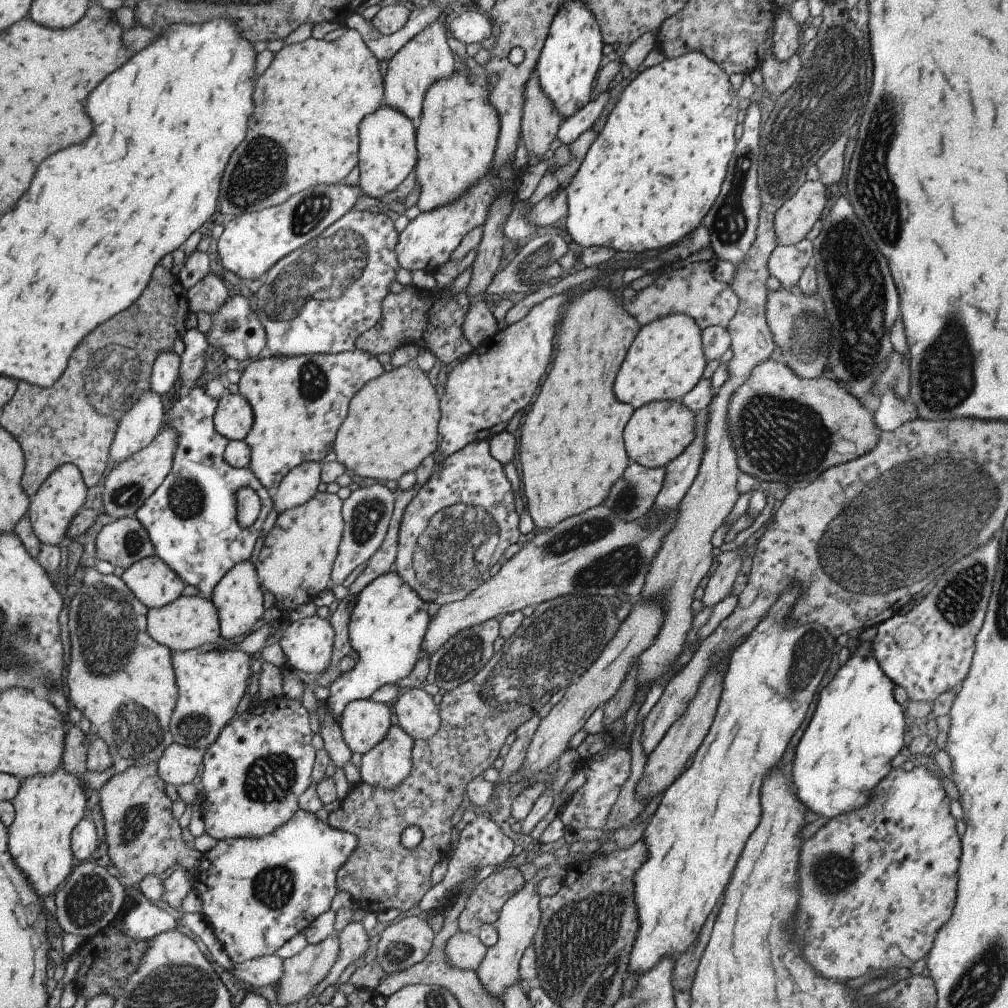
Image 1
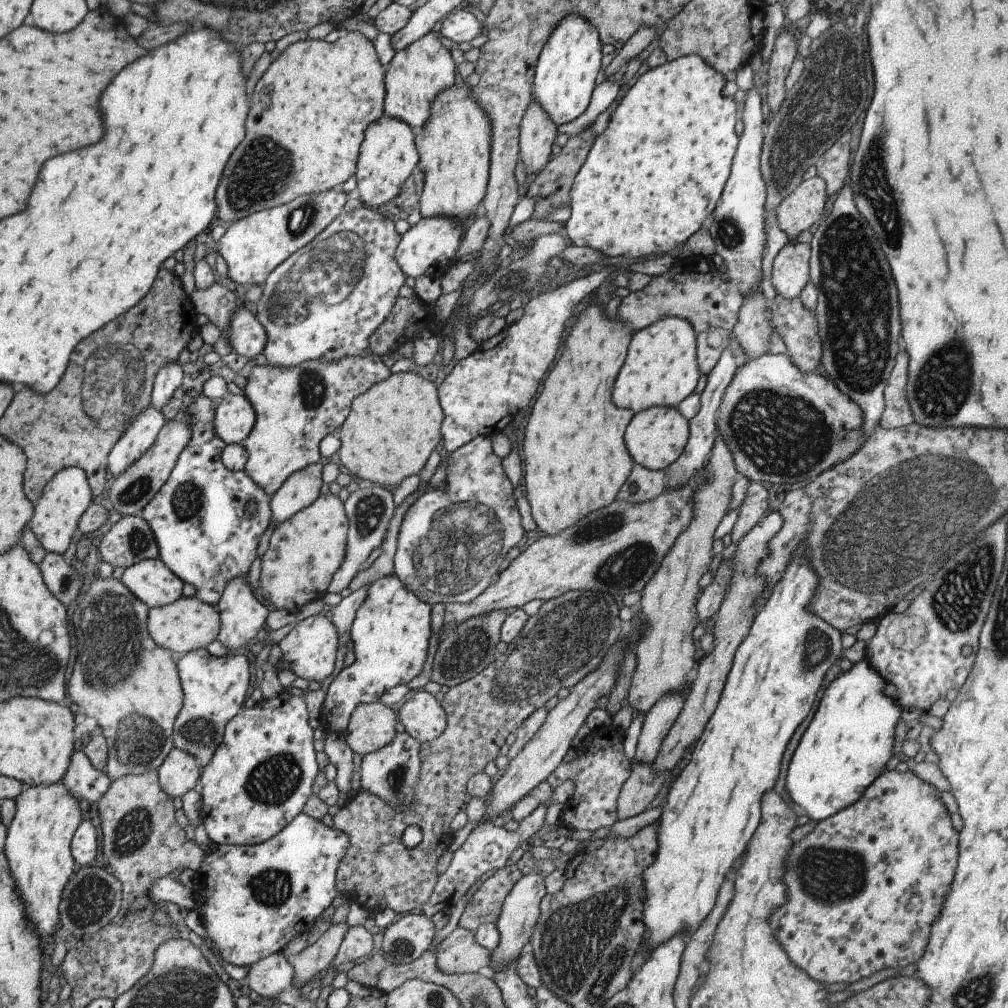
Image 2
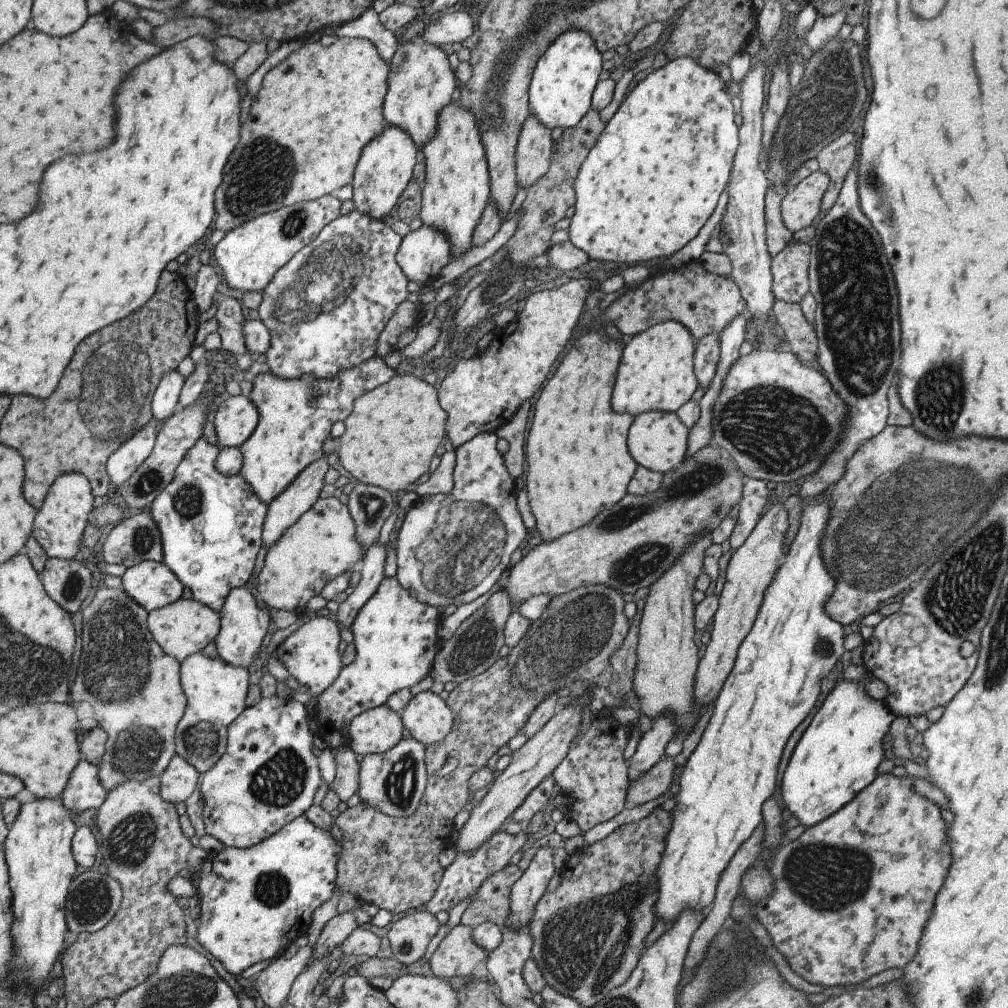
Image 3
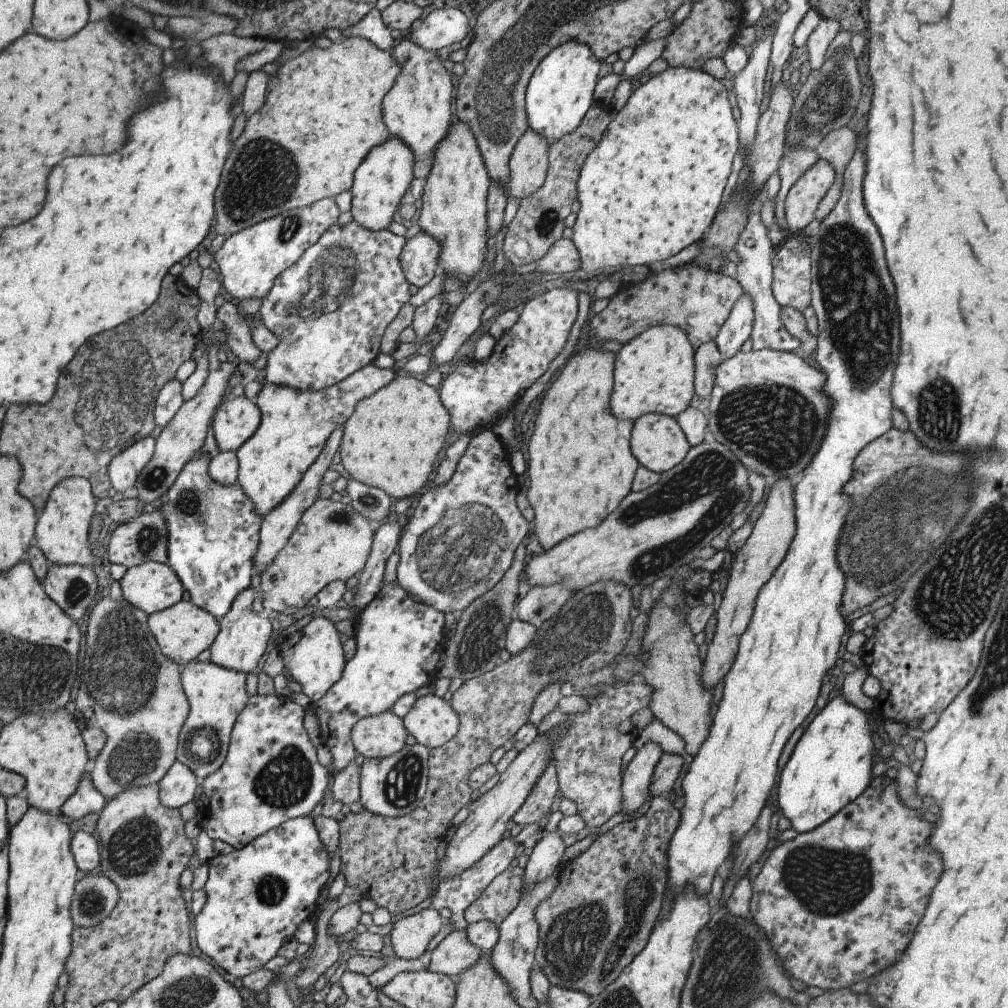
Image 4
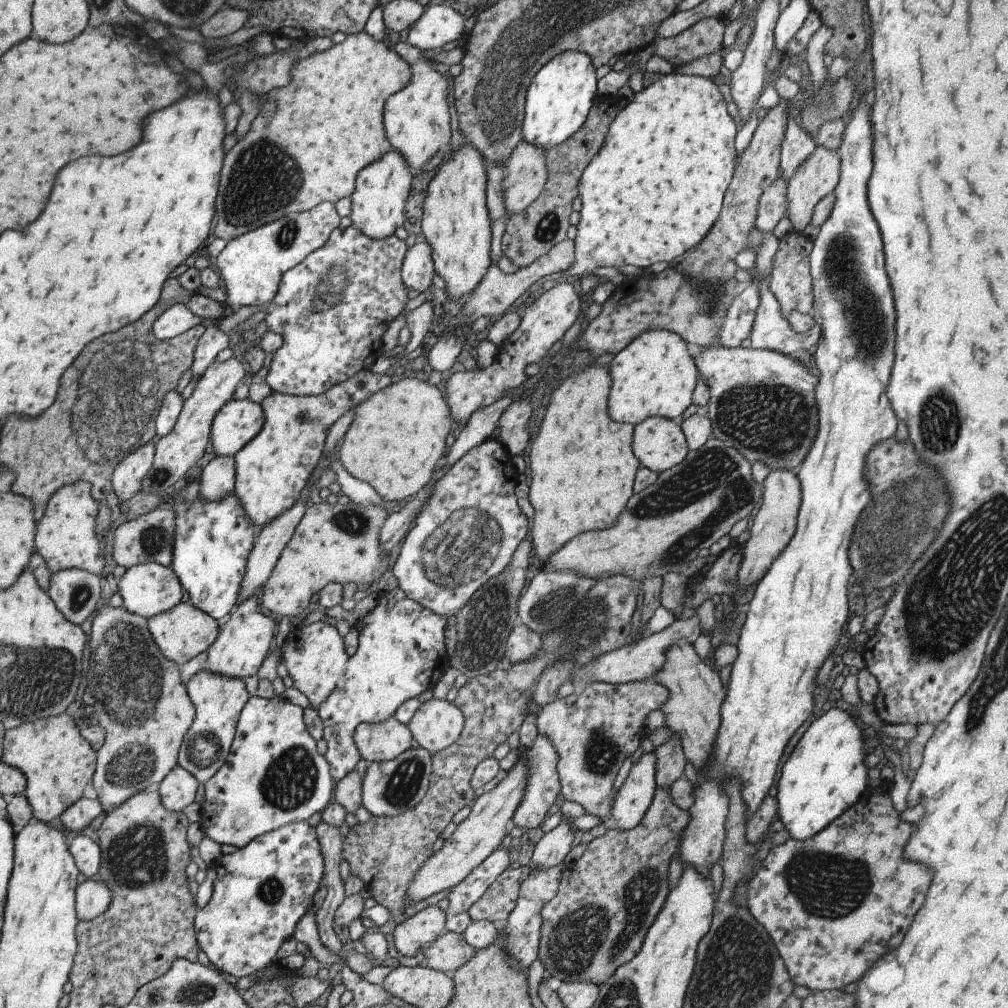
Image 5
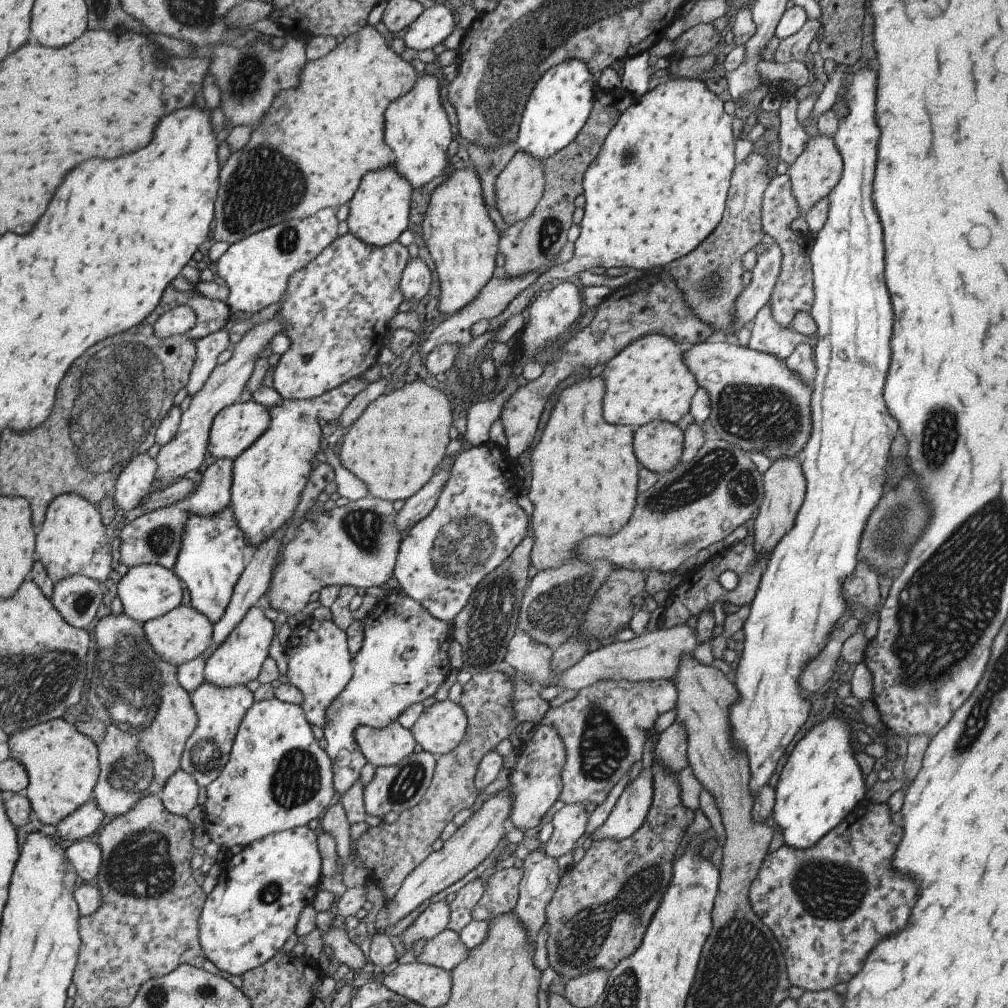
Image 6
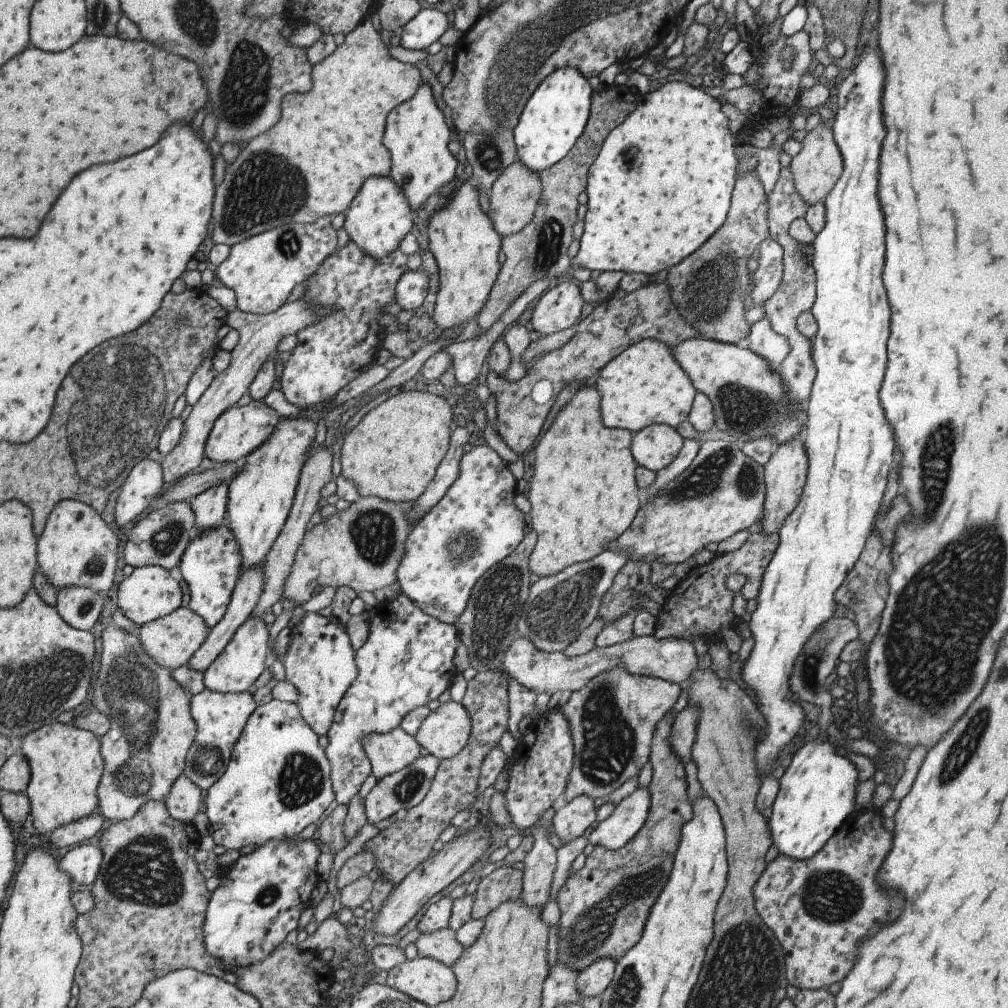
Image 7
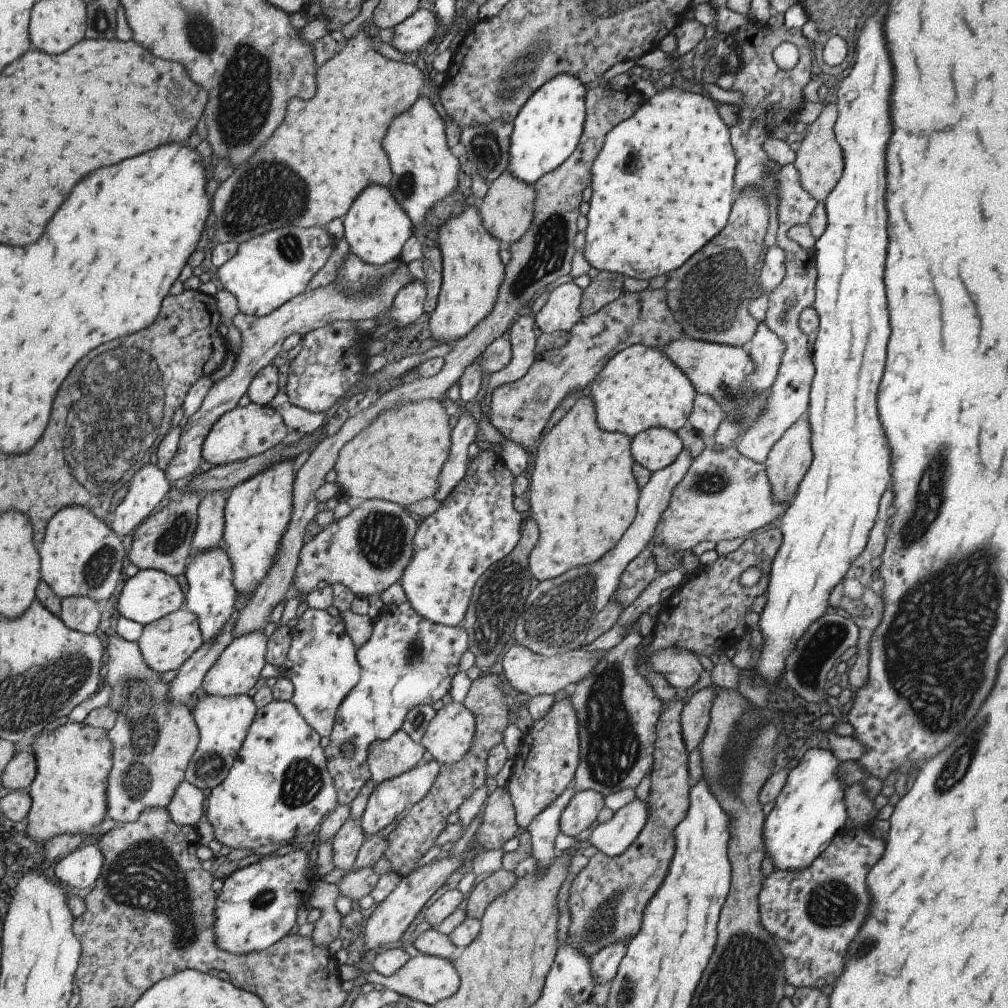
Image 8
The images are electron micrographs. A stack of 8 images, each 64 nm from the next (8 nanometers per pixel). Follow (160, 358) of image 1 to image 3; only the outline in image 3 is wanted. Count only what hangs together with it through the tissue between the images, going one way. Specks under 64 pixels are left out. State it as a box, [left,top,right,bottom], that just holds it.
[151,370,185,422]

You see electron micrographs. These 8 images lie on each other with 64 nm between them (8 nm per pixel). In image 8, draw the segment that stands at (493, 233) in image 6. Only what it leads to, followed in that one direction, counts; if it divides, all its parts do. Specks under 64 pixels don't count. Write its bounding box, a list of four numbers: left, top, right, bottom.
[430,204,506,349]

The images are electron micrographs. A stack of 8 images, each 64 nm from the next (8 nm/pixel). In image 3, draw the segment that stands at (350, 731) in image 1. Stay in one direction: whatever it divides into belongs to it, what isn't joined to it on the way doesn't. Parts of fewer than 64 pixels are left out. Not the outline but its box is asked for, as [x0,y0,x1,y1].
[348,703,402,757]

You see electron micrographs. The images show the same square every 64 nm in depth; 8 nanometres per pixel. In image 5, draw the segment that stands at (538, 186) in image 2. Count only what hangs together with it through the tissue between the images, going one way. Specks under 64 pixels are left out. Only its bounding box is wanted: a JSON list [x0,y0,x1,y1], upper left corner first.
[501,98,618,267]

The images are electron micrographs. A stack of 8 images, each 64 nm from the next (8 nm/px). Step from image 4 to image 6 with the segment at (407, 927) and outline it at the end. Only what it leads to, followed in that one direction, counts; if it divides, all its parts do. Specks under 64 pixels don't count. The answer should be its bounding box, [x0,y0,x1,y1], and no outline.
[400,901,450,950]

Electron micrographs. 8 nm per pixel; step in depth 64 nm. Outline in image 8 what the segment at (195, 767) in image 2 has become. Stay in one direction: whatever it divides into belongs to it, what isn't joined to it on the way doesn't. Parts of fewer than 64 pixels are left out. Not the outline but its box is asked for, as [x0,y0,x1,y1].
[168,780,207,827]

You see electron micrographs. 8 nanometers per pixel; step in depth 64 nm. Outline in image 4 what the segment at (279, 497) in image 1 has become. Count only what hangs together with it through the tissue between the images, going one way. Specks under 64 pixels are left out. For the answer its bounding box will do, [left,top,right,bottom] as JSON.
[254,426,343,576]

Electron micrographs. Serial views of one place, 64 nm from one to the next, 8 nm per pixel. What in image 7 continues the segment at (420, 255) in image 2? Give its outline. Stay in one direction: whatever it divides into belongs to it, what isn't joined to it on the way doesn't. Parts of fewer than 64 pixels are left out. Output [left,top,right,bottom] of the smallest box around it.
[396,268,429,318]

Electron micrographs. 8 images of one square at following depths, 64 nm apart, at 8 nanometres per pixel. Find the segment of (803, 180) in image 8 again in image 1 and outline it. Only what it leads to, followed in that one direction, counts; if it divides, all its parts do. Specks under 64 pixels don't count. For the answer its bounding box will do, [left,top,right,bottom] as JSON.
[773,181,829,247]

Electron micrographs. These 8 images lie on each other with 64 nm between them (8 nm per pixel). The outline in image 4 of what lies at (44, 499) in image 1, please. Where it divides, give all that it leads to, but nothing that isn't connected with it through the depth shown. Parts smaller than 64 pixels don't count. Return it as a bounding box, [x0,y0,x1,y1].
[34,477,99,568]

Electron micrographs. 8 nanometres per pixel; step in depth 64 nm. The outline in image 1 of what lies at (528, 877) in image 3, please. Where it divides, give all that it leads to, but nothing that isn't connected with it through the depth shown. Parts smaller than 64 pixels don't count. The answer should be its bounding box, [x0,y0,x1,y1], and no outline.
[476,881,541,999]

